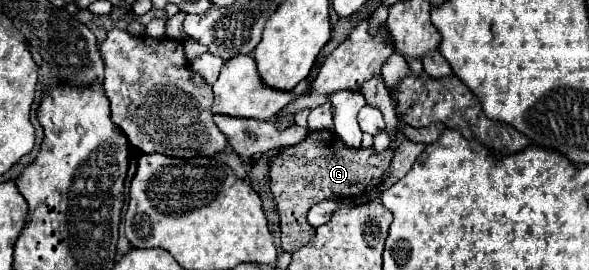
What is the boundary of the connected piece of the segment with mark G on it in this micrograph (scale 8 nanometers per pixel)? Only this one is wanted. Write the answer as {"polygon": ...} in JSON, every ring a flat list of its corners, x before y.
{"polygon":[[329,130,311,132,301,144,283,148,269,164,271,194,281,216,281,248,287,252,297,252,315,236,313,226,307,222,307,212,313,204,329,198,357,198,363,192,375,190,387,172,391,158,391,148,379,154,375,154,371,148,353,150,347,148,341,138]]}

